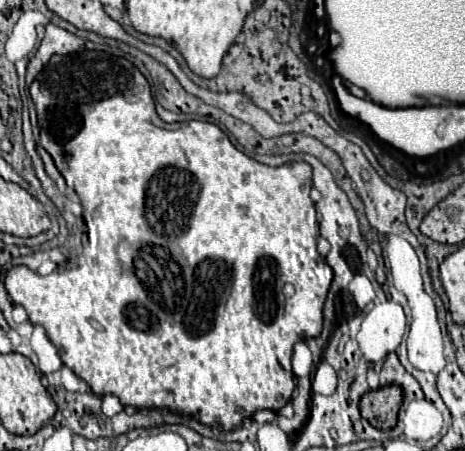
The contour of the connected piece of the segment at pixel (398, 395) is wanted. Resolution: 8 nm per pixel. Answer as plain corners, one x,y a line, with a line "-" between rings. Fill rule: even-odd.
387,385
377,391
369,391
361,397
359,409
361,415
381,431
387,431
395,427
397,423
397,413
401,409
403,401
403,389
397,385

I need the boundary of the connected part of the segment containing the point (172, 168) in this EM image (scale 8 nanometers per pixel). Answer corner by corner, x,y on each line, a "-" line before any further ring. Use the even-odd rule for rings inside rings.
81,51
81,53
73,53
73,55
53,55
51,61
43,67
43,71
37,75
37,79
33,81
31,85
31,97
33,97
33,103
35,103
35,109
37,109
37,117
39,117
39,127
41,127
41,145
47,149
47,153
53,157
55,166
63,175
64,179
68,179
68,182
72,182
75,193
79,195
81,199
81,205
83,205
83,218
88,228
87,245
83,248
83,255
76,259
78,265
68,265
66,268
57,269
53,271
51,275
43,277
35,271
31,271
29,267
13,267
11,271
7,271
7,277
5,277
5,289
7,293
11,295
13,303
15,305
21,305
25,307
27,315
29,315
29,321
33,325
41,325
45,331
47,331
47,337
51,339
51,343
57,347
59,351
59,357
63,361
63,365
67,365
79,379
83,379
89,387
91,387
91,393
103,397
103,395
115,395
121,405
131,405
131,407
137,407
137,409
171,409
171,411
181,411
181,413
187,413
187,415
193,415
195,419
199,419
203,425
209,425
209,427
217,427
221,431
233,431
235,427
239,427
245,419
253,417
255,411
259,409
271,409
271,411
279,411
281,407
285,407
285,403
291,399
291,393
295,389
295,375
291,371
291,355
293,355
293,345
295,341
305,341
307,337
317,337
321,333
321,325
323,325
323,303
325,303
327,293
329,291
329,285
331,285
331,279
333,279
333,271
331,267
327,265
325,257
319,257
317,253
317,235
319,235
319,225
317,225
317,219
315,219
315,205
311,201
310,191
312,189
312,168
307,165
306,162
293,162
281,165
281,167
269,167
269,165
263,165
263,163
257,163
255,159
243,155
241,151
237,151
233,147
233,143
229,141
229,137
211,122
207,121
187,121
166,123
162,121
158,114
155,113
155,103
153,103
153,97
151,97
151,89
149,89
149,83
147,79
141,75
141,71
131,63
127,61
125,57
113,57
113,55
107,55
103,51

